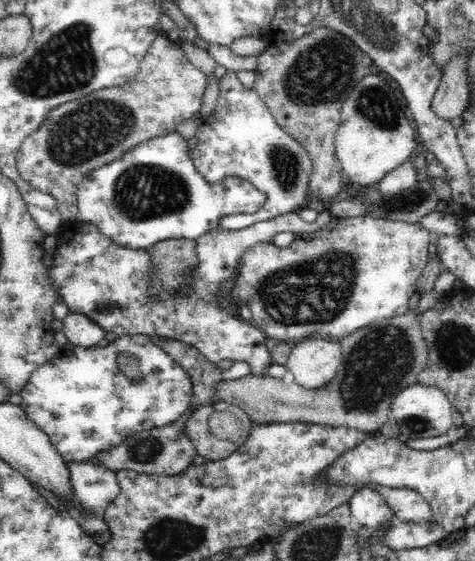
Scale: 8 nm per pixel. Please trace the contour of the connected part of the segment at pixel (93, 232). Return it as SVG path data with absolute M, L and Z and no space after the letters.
M297 212L278 215L273 219L263 220L262 222L252 223L249 227L239 231L229 231L222 227L217 227L207 232L205 235L196 239L196 254L198 262L192 269L192 280L188 292L179 292L171 296L168 300L157 300L149 294L149 275L153 271L151 264L151 254L146 249L135 249L123 247L111 241L106 235L103 235L97 226L91 223L85 223L78 220L67 220L62 225L60 232L55 234L57 238L57 249L52 255L51 267L46 269L48 278L51 280L51 287L65 301L68 313L82 313L89 319L92 319L97 325L101 326L107 333L113 333L115 337L125 335L158 335L165 339L174 339L175 341L187 343L187 346L193 346L209 362L217 365L225 359L236 361L245 361L251 367L250 375L263 376L265 368L271 362L271 353L268 352L265 339L266 335L253 323L236 319L226 310L217 306L217 289L219 283L224 280L232 279L235 269L238 267L241 256L246 249L253 247L257 243L271 242L277 233L289 231L294 234L313 233L321 229L332 221L331 213L318 212L318 218L309 223L304 221Z

